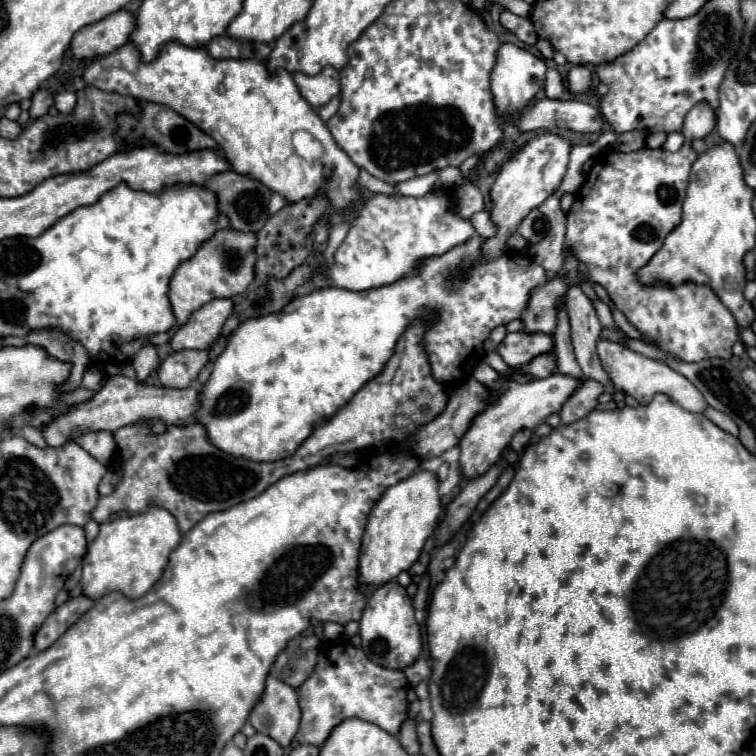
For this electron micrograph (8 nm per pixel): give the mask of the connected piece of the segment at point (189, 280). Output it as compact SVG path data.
M232 229L216 231L208 241L204 241L198 251L180 263L170 279L168 299L176 325L184 325L192 311L200 309L212 299L228 299L244 293L256 277L256 233L242 233Z

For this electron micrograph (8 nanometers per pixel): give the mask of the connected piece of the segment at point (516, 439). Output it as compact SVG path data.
M520 429L514 437L512 437L512 441L510 441L510 447L514 449L514 451L524 451L524 447L528 445L528 441L530 441L530 437L532 437L532 431L530 429Z

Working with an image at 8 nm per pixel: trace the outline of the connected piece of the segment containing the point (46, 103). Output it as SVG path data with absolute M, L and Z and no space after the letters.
M38 89L32 95L32 107L30 107L30 117L42 117L48 113L48 107L54 105L54 93L50 89Z

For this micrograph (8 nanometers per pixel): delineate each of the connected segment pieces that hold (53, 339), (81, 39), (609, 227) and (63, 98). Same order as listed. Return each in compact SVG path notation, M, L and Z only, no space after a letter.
M50 329L50 331L30 331L24 337L6 337L4 347L24 347L24 345L38 345L46 349L50 357L56 357L64 363L70 363L70 375L68 379L58 387L58 391L74 391L82 383L82 375L86 367L90 365L90 357L86 357L86 351L82 345L70 341L68 337L62 337L62 333Z
M116 11L102 21L80 29L66 55L72 59L94 59L98 55L108 55L118 47L128 43L128 35L134 29L134 17L128 11Z
M706 103L694 105L686 115L682 135L684 145L680 151L670 153L664 149L640 149L634 153L620 153L610 151L606 153L590 171L588 181L578 191L578 199L574 201L570 213L568 213L568 229L566 229L566 247L572 247L576 251L576 257L582 261L588 279L592 283L600 283L610 299L616 303L616 307L626 315L632 327L636 327L642 333L642 341L648 345L656 345L664 353L668 353L676 361L704 361L710 357L730 359L732 357L732 345L738 341L738 323L732 317L732 313L720 303L720 299L712 293L706 285L694 285L684 283L678 287L644 287L636 279L636 271L646 265L646 261L660 249L664 237L680 223L682 217L682 203L686 199L686 187L688 187L688 175L692 169L692 163L698 159L698 153L692 147L692 141L704 139L716 125L716 115Z
M62 91L56 95L56 109L62 113L62 115L68 115L72 113L76 107L76 95L70 93L70 91Z

